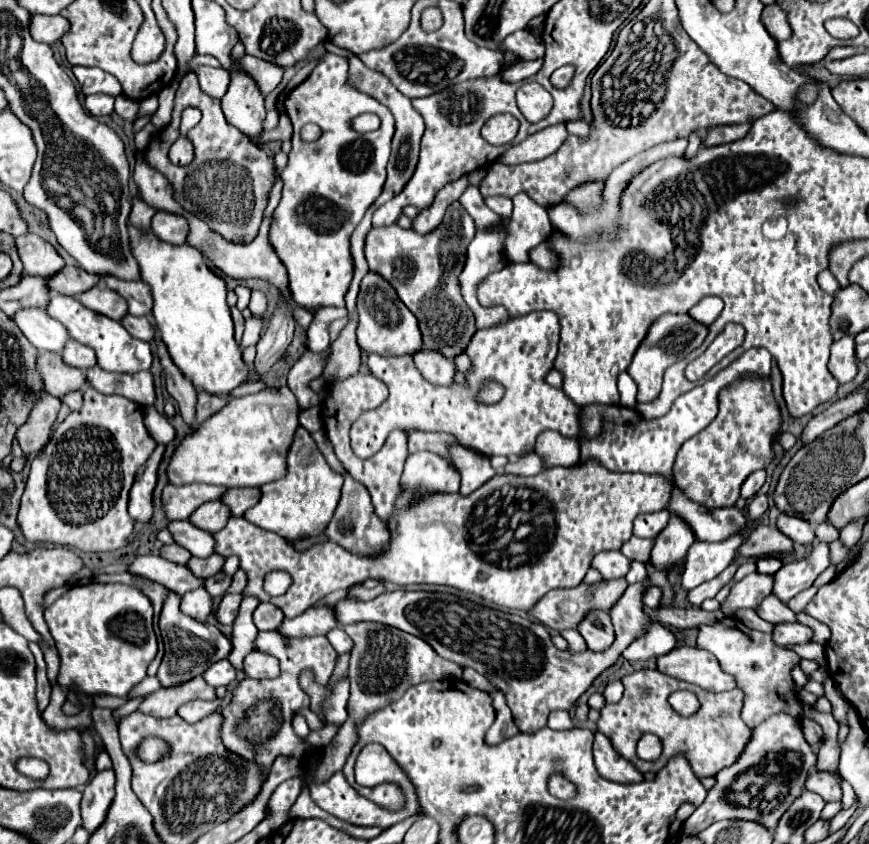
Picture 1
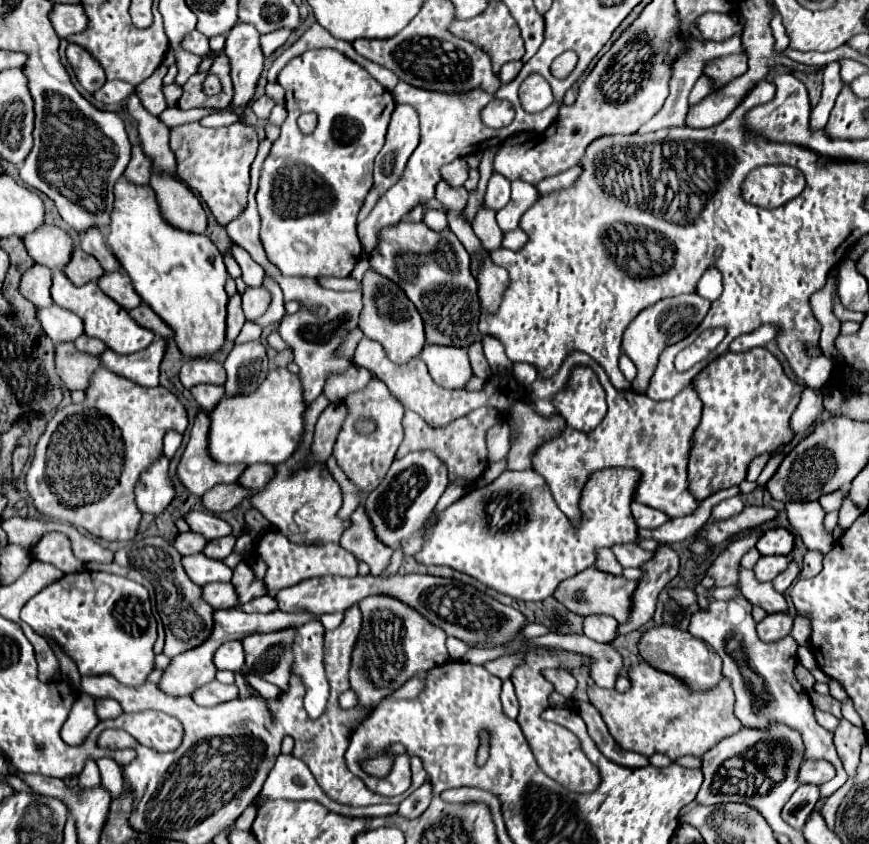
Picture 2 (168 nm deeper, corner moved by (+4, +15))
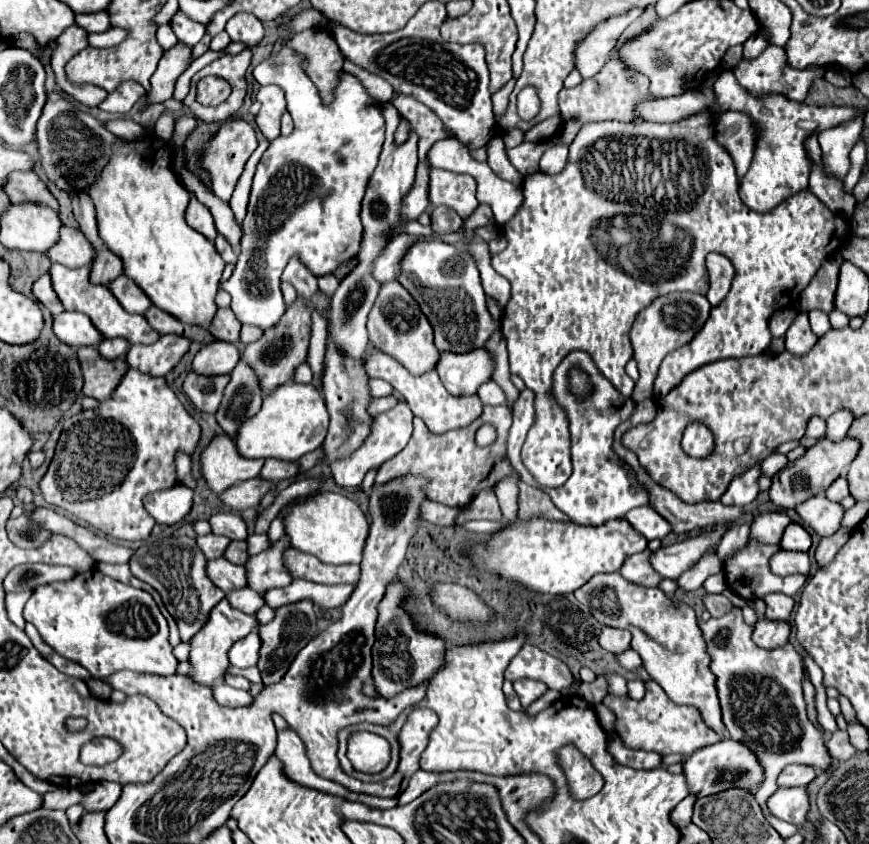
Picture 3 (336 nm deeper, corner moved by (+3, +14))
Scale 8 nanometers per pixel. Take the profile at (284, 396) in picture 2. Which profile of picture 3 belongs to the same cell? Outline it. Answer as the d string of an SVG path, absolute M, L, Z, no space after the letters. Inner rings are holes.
M287 382L277 386L271 394L267 394L261 410L239 424L237 436L233 438L237 452L243 458L275 458L295 462L303 454L319 448L329 426L329 414L321 396L323 394L313 384Z

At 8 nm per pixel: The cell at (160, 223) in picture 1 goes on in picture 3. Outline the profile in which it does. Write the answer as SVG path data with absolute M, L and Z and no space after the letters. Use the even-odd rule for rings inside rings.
M191 194L189 206L187 206L187 210L185 210L185 220L187 220L187 224L189 224L193 230L201 232L201 234L203 234L205 238L209 238L209 240L215 240L217 230L215 230L213 216L211 216L211 212L207 210L207 206L201 204L201 202L195 198L195 194Z

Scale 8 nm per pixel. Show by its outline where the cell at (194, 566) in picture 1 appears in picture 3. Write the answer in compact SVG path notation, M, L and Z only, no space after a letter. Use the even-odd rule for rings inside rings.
M235 540L227 546L223 558L227 558L233 564L245 564L245 560L247 560L247 550L245 548L247 548L245 540Z

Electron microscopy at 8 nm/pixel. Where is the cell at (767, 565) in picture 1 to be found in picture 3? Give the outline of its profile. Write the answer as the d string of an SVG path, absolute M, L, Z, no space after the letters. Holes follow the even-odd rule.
M789 524L779 540L781 550L799 550L799 552L807 552L811 546L811 536L807 534L807 530L801 524Z

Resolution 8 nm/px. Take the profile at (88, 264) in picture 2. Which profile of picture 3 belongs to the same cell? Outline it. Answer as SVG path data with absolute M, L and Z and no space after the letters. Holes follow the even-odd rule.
M107 248L97 250L91 262L89 270L89 280L93 284L109 284L113 278L117 278L123 272L121 260Z

